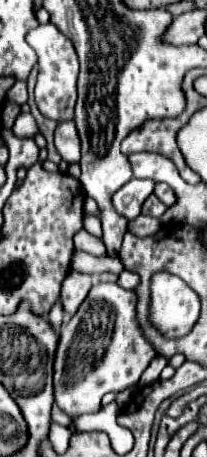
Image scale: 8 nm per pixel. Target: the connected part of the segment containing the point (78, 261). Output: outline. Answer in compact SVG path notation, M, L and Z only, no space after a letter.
M75 250L73 258L71 258L71 270L77 272L85 272L85 274L101 274L101 272L113 272L119 274L123 270L121 262L117 256L91 256L83 250Z

